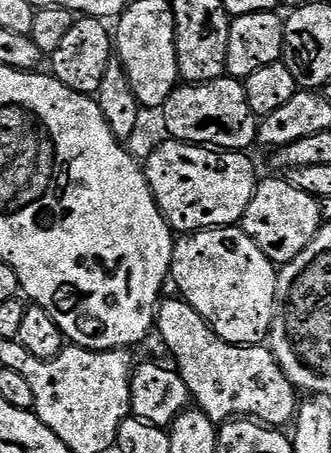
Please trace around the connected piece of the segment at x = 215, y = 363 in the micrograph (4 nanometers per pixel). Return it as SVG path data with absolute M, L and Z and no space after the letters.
M161 300L156 310L155 332L160 332L164 345L176 356L174 369L188 388L189 398L194 402L195 408L201 409L211 421L223 423L233 419L251 419L259 421L269 427L284 427L284 424L295 418L298 408L298 391L290 383L290 379L276 362L271 348L264 345L231 345L223 341L213 331L194 307L190 307L184 300Z

